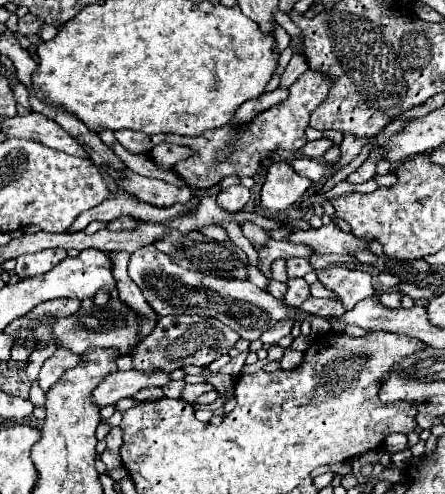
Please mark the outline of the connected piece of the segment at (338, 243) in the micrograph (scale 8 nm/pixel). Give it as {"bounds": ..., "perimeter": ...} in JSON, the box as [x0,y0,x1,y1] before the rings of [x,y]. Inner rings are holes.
{"bounds":[288,222,368,254],"perimeter":[[[334,222],[306,232],[290,232],[288,240],[308,246],[314,254],[352,254],[356,248],[368,248],[368,240],[342,232]]]}

